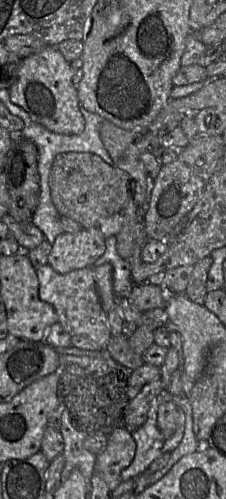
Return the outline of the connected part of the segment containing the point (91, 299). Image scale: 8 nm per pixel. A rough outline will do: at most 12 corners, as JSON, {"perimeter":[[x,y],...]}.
{"perimeter":[[92,267],[35,268],[63,329],[101,349],[111,337]]}

